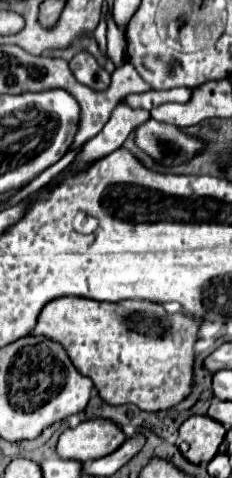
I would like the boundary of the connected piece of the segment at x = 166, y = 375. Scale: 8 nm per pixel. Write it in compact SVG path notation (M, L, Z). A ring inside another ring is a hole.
M64 296L44 306L44 312L40 312L40 320L32 332L44 334L52 340L60 340L60 344L68 348L68 356L72 356L72 362L76 364L76 368L84 376L92 378L104 402L114 406L136 404L138 408L148 412L166 410L190 394L192 362L194 362L192 346L196 342L198 322L192 320L190 326L164 326L164 322L150 322L148 326L140 326L140 324L144 322L126 322L126 310L122 302L112 304L112 302Z

